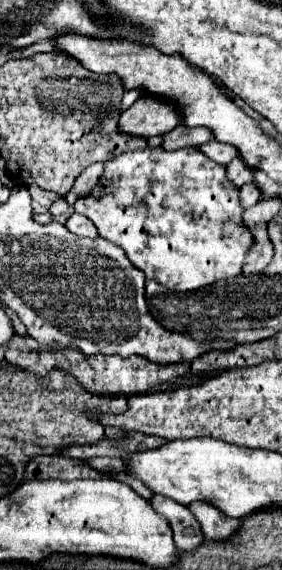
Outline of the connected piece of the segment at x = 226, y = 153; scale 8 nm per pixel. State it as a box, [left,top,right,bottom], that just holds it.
[200,140,236,166]

